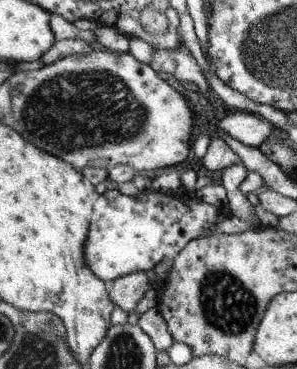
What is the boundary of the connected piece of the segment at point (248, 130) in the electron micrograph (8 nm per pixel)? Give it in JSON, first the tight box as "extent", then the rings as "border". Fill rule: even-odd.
{"extent":[216,110,274,148],"border":[[[245,110],[225,116],[216,126],[245,146],[253,148],[259,148],[274,131],[273,124],[267,119],[261,120],[257,114]]]}

